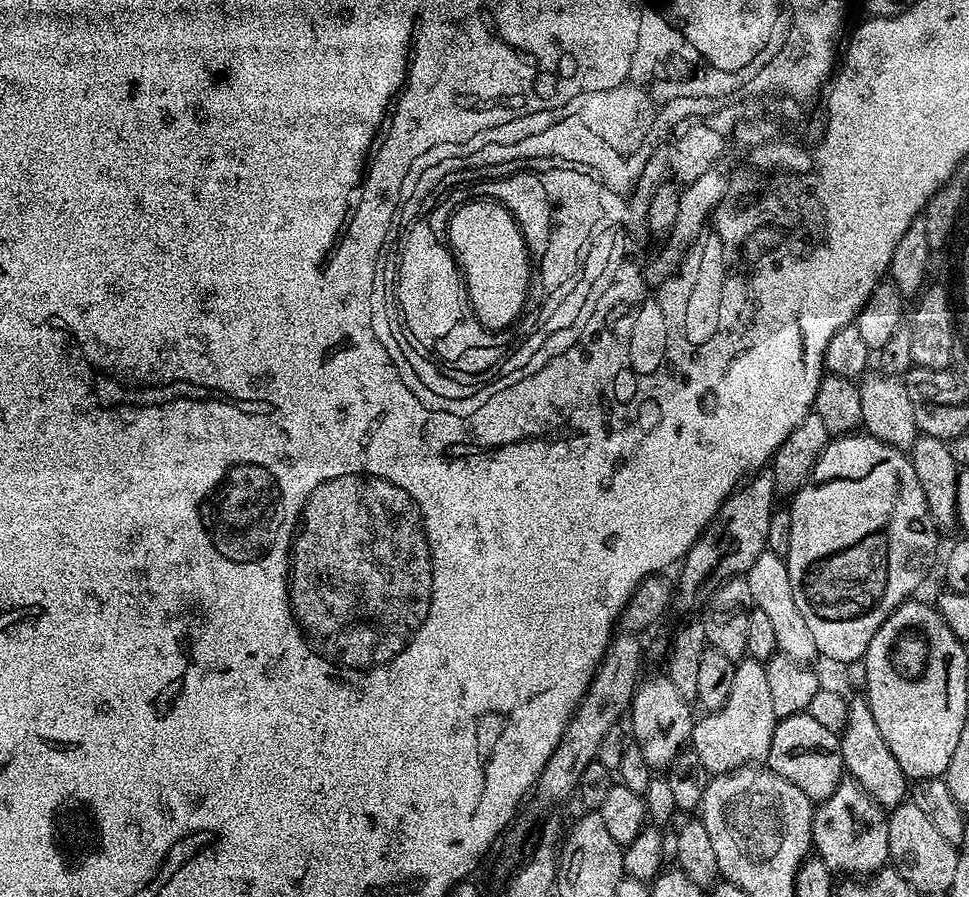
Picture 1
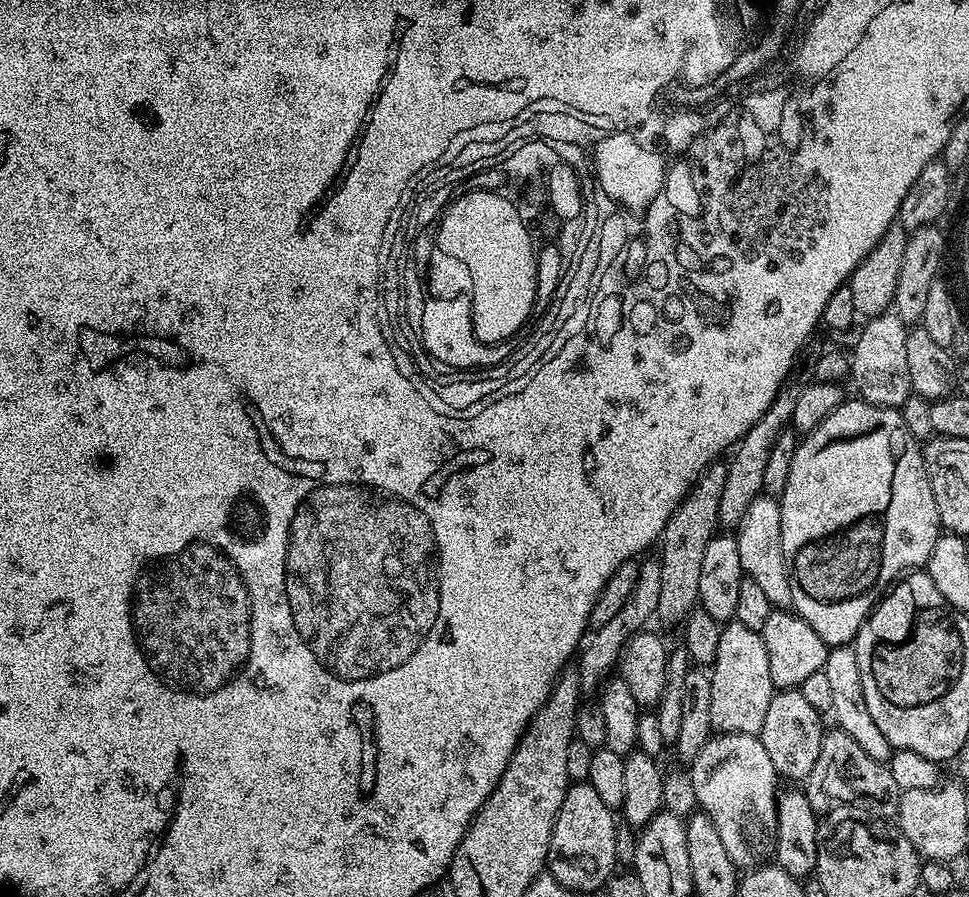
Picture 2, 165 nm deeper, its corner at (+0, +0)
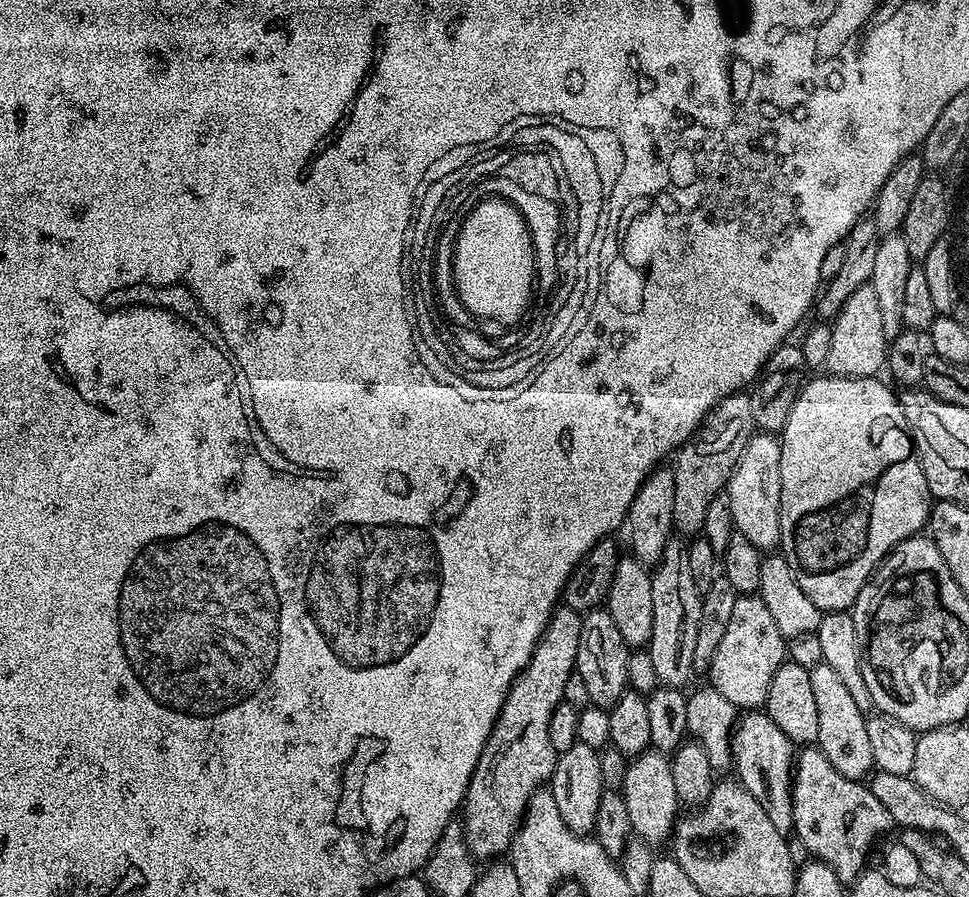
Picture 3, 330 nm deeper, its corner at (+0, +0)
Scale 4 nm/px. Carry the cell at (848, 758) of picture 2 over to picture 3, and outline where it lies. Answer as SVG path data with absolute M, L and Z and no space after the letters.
M822 663L809 668L808 673L810 674L810 686L814 693L814 703L818 705L816 744L822 750L822 754L830 758L830 766L834 766L838 774L851 780L863 781L874 768L874 754L870 754L870 734L866 734L868 725L866 713L858 710L858 702L854 702L850 690L842 683L840 675L829 664Z

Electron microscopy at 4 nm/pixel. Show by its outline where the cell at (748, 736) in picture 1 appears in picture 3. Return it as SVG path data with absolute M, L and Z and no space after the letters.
M737 595L734 602L734 614L731 615L730 622L727 623L726 634L723 635L722 642L718 645L718 650L714 651L712 665L710 667L711 687L726 698L738 710L756 710L768 703L768 691L770 682L774 682L774 674L780 669L781 664L786 660L786 641L783 634L774 626L774 617L770 610L766 610L766 602L760 599L759 595L751 596Z

